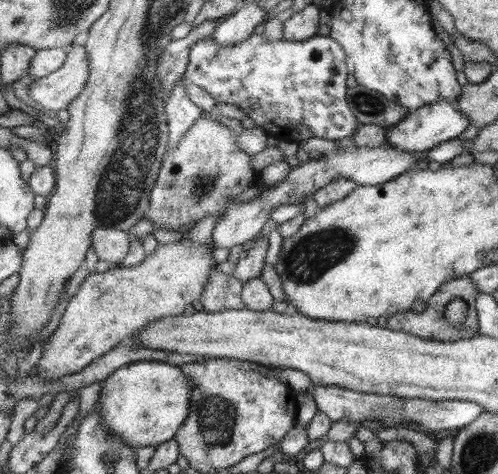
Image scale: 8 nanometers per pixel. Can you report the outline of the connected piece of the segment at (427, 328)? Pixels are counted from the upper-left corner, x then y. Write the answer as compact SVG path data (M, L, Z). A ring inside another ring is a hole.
M462 274L458 278L452 278L448 282L443 282L438 287L438 290L430 297L427 304L424 305L424 309L415 313L413 310L402 311L392 314L387 318L387 327L390 330L396 330L396 332L406 332L412 336L418 338L426 338L428 340L436 340L442 342L456 342L456 340L462 340L464 338L474 338L480 335L480 329L478 328L478 319L476 312L476 293L478 290L476 284L472 282L470 274ZM454 298L462 298L468 303L468 314L466 314L466 322L460 324L460 326L450 326L448 324L448 318L444 314L446 305Z

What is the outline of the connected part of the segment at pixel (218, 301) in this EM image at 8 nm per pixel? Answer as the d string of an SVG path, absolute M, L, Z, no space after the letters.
M215 270L199 301L206 312L220 312L224 309L242 310L246 308L242 292L242 280L234 278L233 273L222 273Z

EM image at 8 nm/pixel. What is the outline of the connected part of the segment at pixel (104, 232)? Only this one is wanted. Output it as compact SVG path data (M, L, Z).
M112 228L96 229L93 246L97 256L112 266L122 262L131 252L132 239L129 231Z

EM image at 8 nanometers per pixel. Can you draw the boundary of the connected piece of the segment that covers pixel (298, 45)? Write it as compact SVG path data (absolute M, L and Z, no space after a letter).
M252 34L246 41L234 46L220 46L214 36L198 40L192 48L191 64L187 77L192 83L204 87L215 102L235 104L266 131L278 140L295 142L310 137L342 140L352 137L361 122L352 114L346 101L346 77L349 75L346 54L340 44L330 36L314 35L308 40L296 42L283 38L270 41L265 35Z

